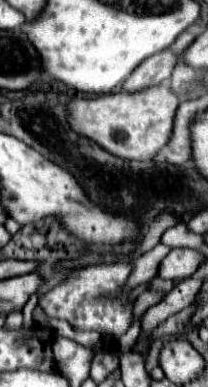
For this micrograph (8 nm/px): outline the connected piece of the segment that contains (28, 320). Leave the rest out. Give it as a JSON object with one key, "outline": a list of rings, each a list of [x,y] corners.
{"outline":[[[31,297],[22,310],[23,326],[24,328],[26,328],[26,330],[31,330],[32,326],[34,326],[32,320],[32,312],[37,305],[38,305],[38,297]]]}

